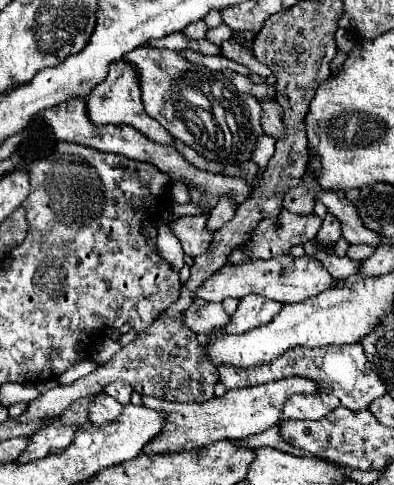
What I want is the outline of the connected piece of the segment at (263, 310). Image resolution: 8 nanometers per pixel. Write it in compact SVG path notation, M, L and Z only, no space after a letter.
M246 296L244 300L240 300L236 312L232 314L228 328L224 328L224 332L214 332L212 336L208 336L208 344L226 334L244 334L252 328L264 326L280 312L280 308L280 302L264 300L264 296Z

